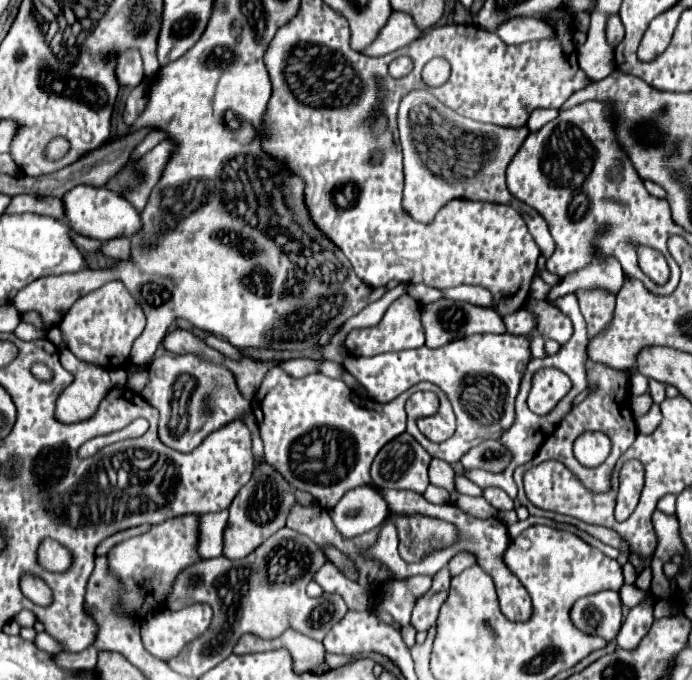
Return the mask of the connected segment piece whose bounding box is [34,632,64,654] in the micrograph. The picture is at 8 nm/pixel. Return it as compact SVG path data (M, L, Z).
M40 632L38 636L36 636L36 646L38 648L42 648L42 650L46 650L46 652L50 652L50 654L56 654L56 652L64 652L62 650L62 646L60 646L60 642L54 638L54 636L50 636L50 634L46 634L46 632Z

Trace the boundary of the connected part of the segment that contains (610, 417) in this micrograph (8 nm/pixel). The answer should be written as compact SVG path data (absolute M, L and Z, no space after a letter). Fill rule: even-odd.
M586 358L586 374L588 374L588 386L590 386L588 396L586 396L578 406L574 406L572 412L558 424L556 432L544 442L544 448L540 448L540 452L538 452L530 462L526 462L526 464L522 464L522 466L518 466L518 468L514 470L514 480L516 480L516 484L518 484L518 500L520 500L522 506L528 508L528 512L530 512L532 516L546 516L546 518L552 518L552 520L556 520L556 522L574 524L576 528L586 530L590 536L602 540L604 544L608 544L608 546L612 546L612 548L616 548L618 552L622 552L622 554L628 556L628 554L630 554L630 546L620 538L618 532L614 532L614 530L610 530L610 528L604 528L604 526L586 524L586 522L580 522L580 520L576 520L576 518L570 518L570 516L558 516L558 514L554 514L554 512L540 510L540 508L532 506L532 502L528 502L528 498L526 498L526 494L524 494L524 488L522 488L522 476L524 476L524 472L526 472L528 468L544 462L544 460L552 460L552 458L554 458L554 460L564 460L568 466L580 466L580 462L574 458L572 444L574 444L574 440L576 440L580 434L584 434L584 432L588 432L588 430L596 430L596 432L608 434L608 438L610 438L610 442L612 442L612 450L610 450L608 458L602 462L602 466L608 466L608 464L614 466L616 460L620 458L620 454L622 454L626 448L630 448L630 444L634 442L634 438L636 438L638 432L636 432L636 422L634 422L632 410L630 410L630 398L628 398L628 396L622 396L622 402L618 400L618 390L620 390L620 386L628 386L632 372L630 372L630 370L618 370L618 368L612 368L612 366L608 366L608 364L594 362L594 360Z

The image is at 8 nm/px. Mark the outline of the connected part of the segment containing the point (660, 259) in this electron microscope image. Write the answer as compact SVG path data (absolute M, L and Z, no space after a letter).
M638 246L636 248L638 254L638 264L642 268L642 272L656 284L666 284L670 278L670 268L666 258L662 256L662 252L648 248L648 246Z

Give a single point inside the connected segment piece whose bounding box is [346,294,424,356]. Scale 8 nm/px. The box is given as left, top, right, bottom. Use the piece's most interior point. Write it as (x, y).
(400, 329)

